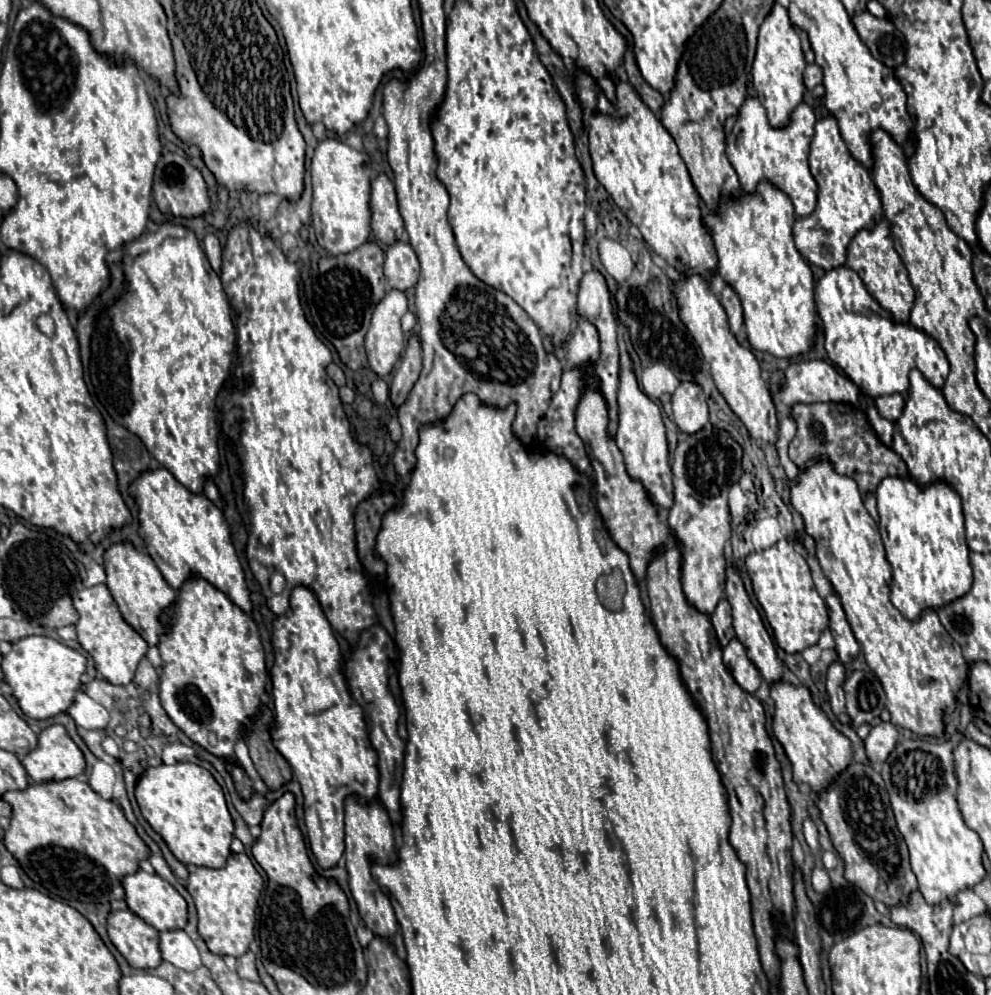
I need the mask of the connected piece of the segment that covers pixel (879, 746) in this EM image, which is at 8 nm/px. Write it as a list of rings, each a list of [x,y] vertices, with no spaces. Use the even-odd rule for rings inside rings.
[[[883,721],[877,723],[865,739],[867,757],[871,759],[871,763],[873,765],[883,763],[897,745],[897,739],[899,739],[899,731],[893,723],[883,723]]]

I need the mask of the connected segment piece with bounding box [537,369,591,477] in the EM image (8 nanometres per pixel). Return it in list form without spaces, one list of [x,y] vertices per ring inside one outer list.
[[[565,369],[563,377],[561,377],[561,387],[559,391],[553,395],[549,409],[545,411],[545,415],[541,417],[539,425],[537,425],[537,439],[545,439],[545,445],[549,451],[567,457],[581,473],[585,473],[587,477],[591,475],[591,465],[589,465],[589,457],[585,453],[583,441],[579,439],[579,435],[575,433],[575,407],[579,403],[579,397],[583,393],[585,381],[583,381],[583,371],[581,369]]]

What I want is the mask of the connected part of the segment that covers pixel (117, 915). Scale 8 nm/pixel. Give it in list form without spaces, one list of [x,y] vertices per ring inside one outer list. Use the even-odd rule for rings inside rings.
[[[111,911],[107,931],[111,943],[131,967],[155,969],[163,961],[159,953],[159,931],[133,911]]]

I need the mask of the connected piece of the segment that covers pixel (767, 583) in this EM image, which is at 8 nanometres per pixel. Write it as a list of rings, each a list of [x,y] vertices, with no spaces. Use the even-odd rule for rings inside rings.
[[[781,539],[779,547],[773,545],[759,553],[751,553],[745,561],[747,573],[753,581],[753,591],[759,605],[765,611],[777,645],[787,653],[799,653],[819,641],[821,631],[829,623],[827,603],[817,593],[811,579],[809,565],[801,553],[795,551],[795,545],[789,539]]]

